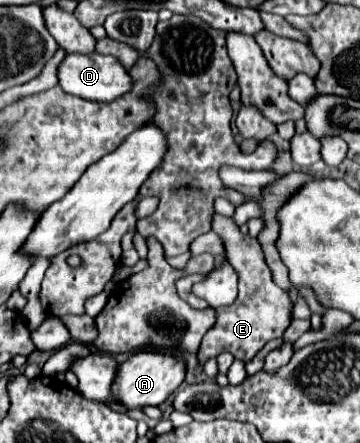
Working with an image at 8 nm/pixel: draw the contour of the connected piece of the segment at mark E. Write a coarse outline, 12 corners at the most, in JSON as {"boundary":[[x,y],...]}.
{"boundary":[[222,215],[212,231],[238,273],[238,299],[216,309],[200,345],[250,361],[290,325],[258,239]]}

